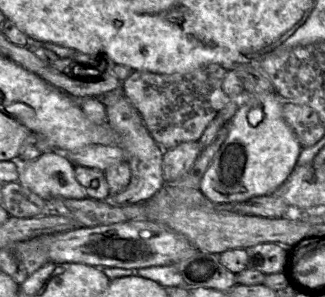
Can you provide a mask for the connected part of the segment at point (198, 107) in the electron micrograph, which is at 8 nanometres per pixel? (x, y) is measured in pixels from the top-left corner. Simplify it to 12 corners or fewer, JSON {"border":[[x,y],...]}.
{"border":[[227,70],[133,71],[123,93],[164,151],[199,141]]}

